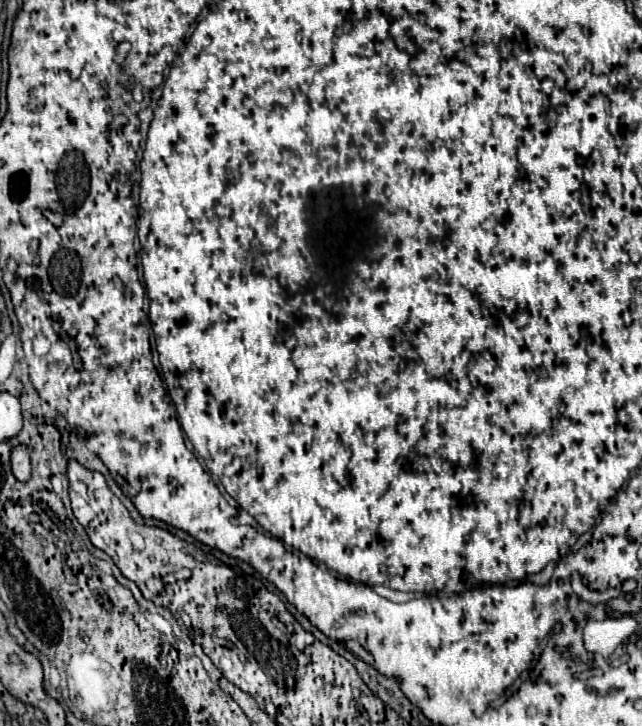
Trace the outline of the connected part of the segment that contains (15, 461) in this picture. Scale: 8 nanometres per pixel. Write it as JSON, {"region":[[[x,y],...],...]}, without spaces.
{"region":[[[20,444],[16,448],[12,448],[12,454],[10,454],[10,460],[12,460],[12,474],[20,480],[20,482],[26,482],[30,478],[30,450],[28,446]]]}

